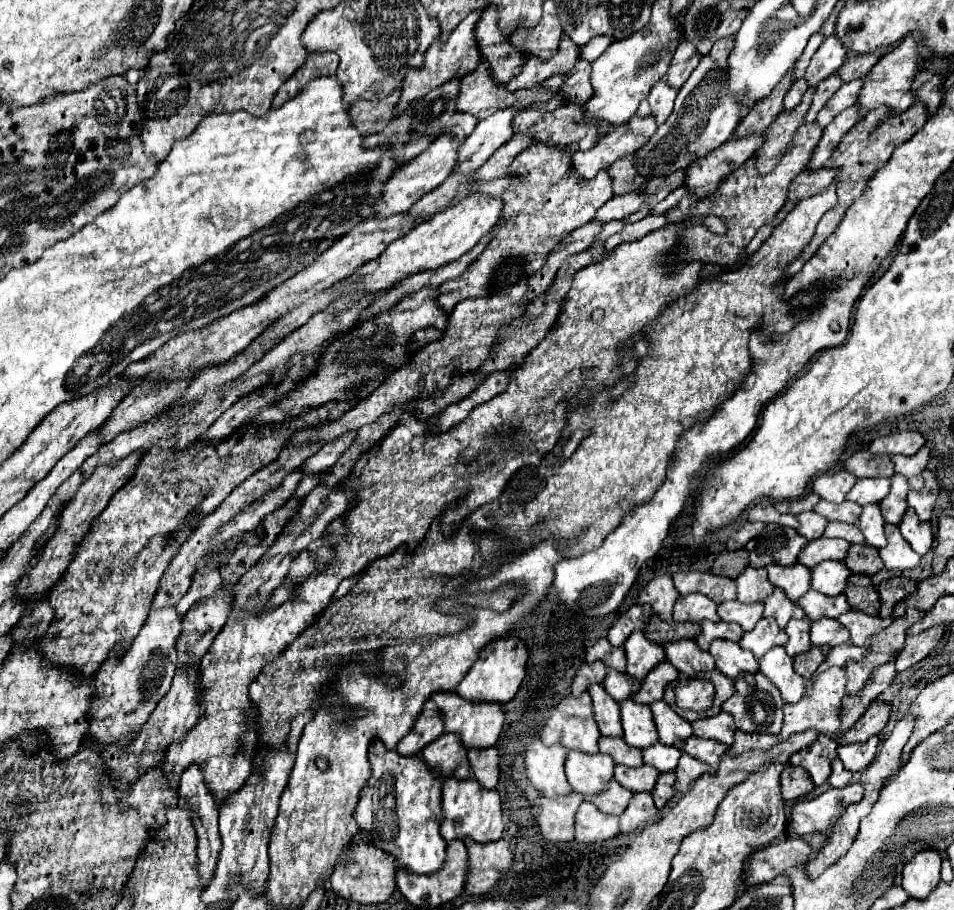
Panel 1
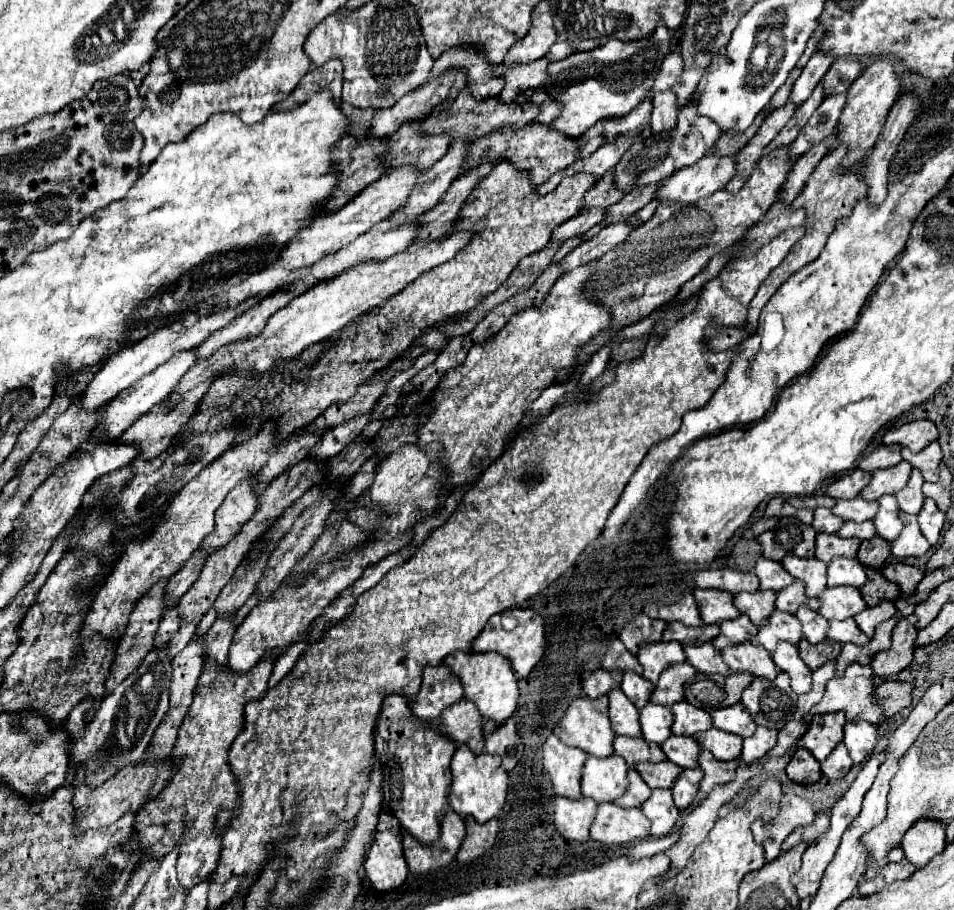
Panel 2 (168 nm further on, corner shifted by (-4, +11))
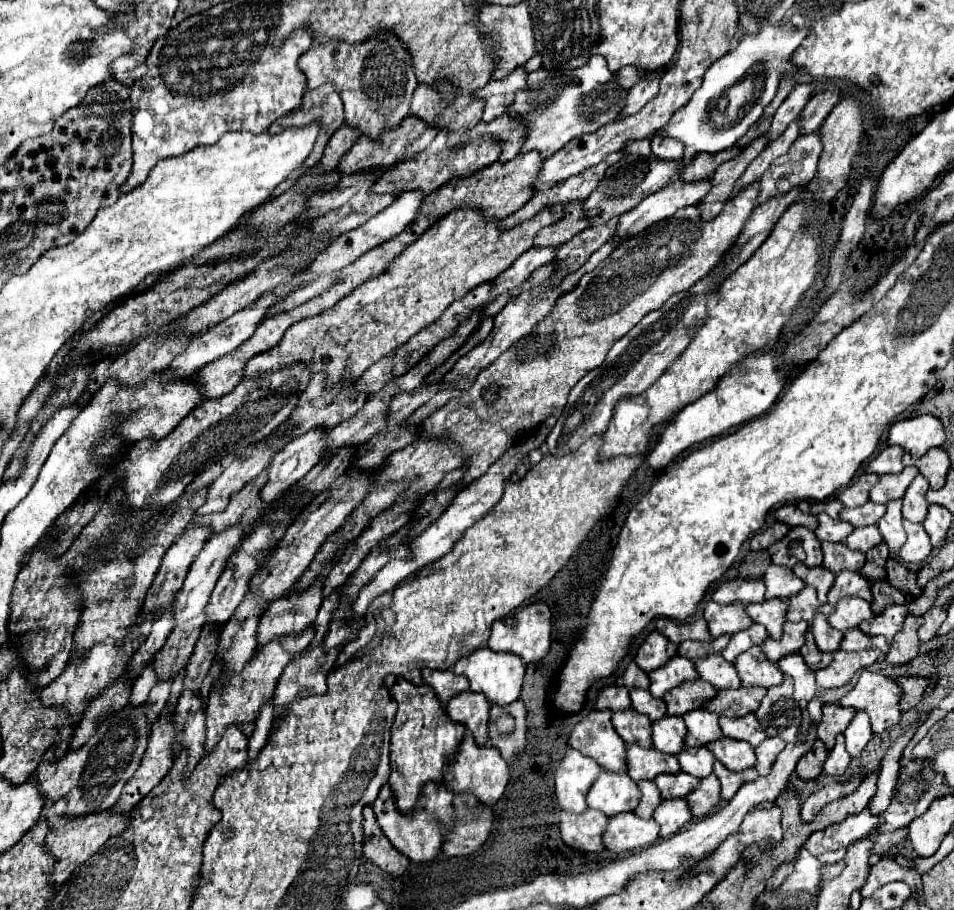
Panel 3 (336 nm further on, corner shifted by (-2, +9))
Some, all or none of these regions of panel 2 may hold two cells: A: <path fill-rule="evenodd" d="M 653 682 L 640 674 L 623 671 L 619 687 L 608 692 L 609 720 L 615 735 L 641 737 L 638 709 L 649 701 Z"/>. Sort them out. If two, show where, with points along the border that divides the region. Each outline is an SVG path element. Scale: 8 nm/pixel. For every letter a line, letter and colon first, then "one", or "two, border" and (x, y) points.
A: two, border (618, 687), (628, 698), (637, 709)

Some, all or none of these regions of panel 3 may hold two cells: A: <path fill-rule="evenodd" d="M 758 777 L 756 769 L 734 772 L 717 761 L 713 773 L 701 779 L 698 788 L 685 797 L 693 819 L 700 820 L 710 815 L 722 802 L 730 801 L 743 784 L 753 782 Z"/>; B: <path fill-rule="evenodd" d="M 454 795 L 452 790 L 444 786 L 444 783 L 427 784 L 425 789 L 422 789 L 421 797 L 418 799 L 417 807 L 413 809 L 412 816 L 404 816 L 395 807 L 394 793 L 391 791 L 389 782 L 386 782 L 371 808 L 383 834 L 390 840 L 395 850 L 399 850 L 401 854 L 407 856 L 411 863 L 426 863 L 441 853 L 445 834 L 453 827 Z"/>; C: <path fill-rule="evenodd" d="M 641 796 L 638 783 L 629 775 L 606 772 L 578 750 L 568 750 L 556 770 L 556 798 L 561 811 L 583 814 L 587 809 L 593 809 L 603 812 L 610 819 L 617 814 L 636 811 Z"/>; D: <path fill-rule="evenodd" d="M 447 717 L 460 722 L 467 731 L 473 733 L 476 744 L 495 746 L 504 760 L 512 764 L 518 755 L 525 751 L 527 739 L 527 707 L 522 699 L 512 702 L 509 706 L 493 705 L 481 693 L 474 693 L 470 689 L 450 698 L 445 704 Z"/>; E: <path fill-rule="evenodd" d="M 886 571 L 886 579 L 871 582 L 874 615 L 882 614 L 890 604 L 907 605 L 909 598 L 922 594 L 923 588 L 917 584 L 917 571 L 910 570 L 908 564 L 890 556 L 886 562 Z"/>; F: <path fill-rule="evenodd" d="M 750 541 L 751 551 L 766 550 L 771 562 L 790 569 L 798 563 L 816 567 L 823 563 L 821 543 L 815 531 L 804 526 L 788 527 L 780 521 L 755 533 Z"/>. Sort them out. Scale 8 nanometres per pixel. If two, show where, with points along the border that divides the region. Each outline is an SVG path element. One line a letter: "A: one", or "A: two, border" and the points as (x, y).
A: two, border (713, 772), (720, 784), (720, 799), (722, 801)
B: one
C: two, border (602, 768), (587, 791), (585, 802), (588, 808)
D: two, border (492, 704), (488, 711), (488, 743)
E: two, border (885, 579), (900, 589), (908, 598)
F: two, border (791, 527), (779, 539), (766, 550)

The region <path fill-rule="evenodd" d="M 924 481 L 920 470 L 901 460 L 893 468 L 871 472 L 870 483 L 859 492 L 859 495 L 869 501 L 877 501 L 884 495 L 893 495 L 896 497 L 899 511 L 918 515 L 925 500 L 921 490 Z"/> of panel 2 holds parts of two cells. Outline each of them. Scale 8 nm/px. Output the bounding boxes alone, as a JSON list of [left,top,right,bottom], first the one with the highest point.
[[859,462,913,501],[893,468,925,515]]

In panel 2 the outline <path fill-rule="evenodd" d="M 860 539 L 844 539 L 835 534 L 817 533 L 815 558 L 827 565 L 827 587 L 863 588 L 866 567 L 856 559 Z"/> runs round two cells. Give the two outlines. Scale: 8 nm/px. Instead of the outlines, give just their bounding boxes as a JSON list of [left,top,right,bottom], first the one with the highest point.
[[815,533,860,564],[827,556,866,588]]

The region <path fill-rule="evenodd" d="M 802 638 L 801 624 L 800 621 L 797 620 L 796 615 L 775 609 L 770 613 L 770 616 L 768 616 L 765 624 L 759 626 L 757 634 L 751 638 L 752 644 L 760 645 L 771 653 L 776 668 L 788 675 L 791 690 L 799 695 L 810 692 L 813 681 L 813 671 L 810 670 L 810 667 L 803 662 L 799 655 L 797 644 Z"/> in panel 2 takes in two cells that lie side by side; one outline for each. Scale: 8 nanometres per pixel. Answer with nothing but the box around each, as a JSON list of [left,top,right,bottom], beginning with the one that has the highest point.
[[751,609,802,653],[771,642,813,695]]

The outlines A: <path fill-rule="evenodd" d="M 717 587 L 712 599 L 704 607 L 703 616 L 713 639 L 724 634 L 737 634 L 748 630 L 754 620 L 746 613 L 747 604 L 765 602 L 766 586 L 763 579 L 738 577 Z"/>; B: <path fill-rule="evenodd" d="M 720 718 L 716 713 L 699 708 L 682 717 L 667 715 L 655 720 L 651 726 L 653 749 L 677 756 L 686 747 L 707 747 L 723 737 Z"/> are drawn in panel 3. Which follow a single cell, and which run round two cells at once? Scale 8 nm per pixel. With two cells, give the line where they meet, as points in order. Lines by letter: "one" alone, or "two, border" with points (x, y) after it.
A: two, border (711, 600), (721, 605), (733, 601), (741, 601), (746, 605)
B: two, border (681, 717), (685, 724), (686, 734), (684, 740), (687, 746)

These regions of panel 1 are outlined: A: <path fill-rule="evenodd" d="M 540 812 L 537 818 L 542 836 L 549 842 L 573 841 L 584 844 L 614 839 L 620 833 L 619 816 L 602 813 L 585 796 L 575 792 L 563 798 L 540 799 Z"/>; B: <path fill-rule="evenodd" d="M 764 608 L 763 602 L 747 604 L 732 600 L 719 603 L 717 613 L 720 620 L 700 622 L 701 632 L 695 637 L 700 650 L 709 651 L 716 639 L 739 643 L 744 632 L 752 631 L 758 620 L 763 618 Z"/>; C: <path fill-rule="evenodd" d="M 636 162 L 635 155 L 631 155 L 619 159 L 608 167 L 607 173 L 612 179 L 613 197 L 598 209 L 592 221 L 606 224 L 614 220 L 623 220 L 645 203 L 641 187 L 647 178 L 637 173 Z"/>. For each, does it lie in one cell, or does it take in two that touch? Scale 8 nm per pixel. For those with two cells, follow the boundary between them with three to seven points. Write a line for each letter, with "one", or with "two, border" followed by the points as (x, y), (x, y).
A: two, border (586, 799), (579, 805), (575, 813), (575, 839)
B: two, border (720, 620), (733, 621), (744, 631)
C: two, border (640, 190), (636, 189), (628, 194), (613, 196)

